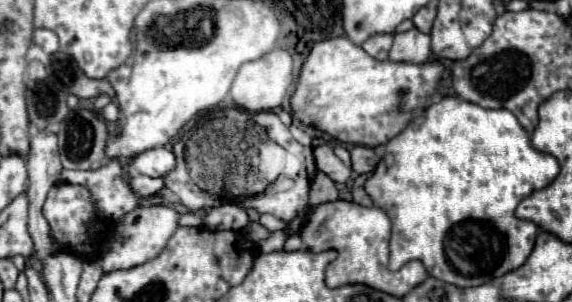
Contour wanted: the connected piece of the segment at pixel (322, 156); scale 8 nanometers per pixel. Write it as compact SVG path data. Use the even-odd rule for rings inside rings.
M329 144L315 146L313 154L315 154L317 170L327 174L333 182L347 182L351 178L351 170L333 154L333 148Z

